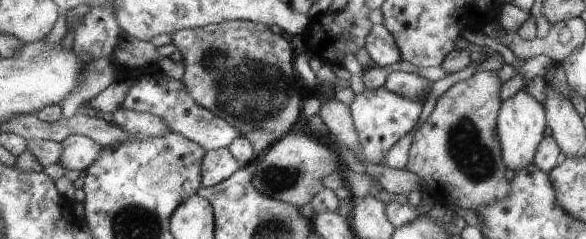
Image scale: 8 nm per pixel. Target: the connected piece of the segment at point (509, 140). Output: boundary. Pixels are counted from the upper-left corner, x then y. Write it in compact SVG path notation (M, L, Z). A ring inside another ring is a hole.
M517 92L512 98L503 101L499 110L499 138L503 146L503 159L510 169L510 173L521 171L535 163L535 156L546 132L547 109L528 92Z

